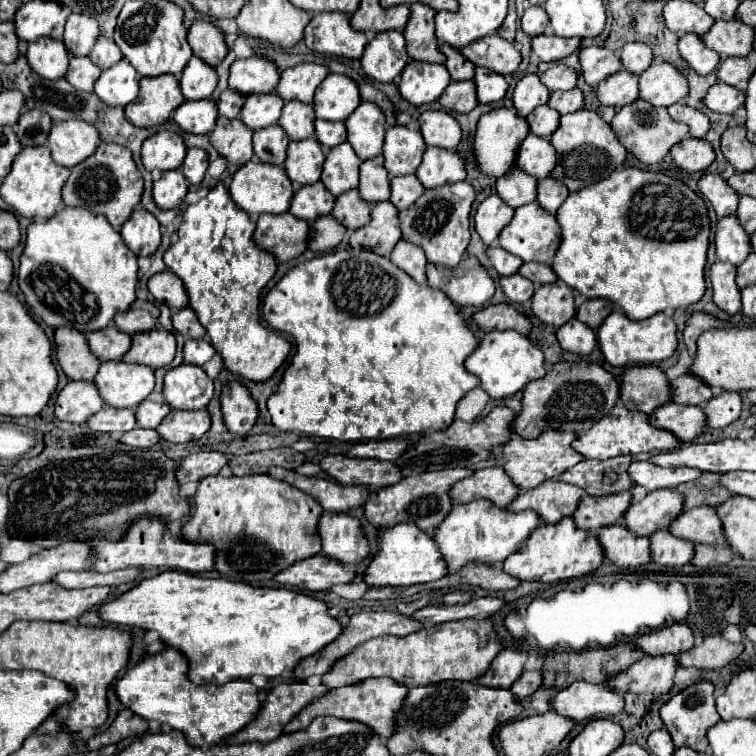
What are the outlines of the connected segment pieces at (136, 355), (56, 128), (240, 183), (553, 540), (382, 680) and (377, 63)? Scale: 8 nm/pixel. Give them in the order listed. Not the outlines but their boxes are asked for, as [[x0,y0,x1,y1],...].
[[123,329,177,369],[47,119,99,169],[229,161,293,217],[503,517,605,583],[283,677,409,739],[361,31,409,83]]

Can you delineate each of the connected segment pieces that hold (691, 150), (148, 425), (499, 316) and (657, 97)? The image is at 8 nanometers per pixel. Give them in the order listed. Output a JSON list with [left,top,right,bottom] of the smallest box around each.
[[671,139,715,173],[135,399,169,429],[471,303,531,335],[639,63,687,107]]

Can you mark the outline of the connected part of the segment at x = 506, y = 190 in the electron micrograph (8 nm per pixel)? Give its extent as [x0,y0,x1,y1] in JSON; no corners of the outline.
[497,167,537,209]

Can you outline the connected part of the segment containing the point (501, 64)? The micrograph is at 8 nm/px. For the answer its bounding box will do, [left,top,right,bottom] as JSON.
[461,35,521,75]

